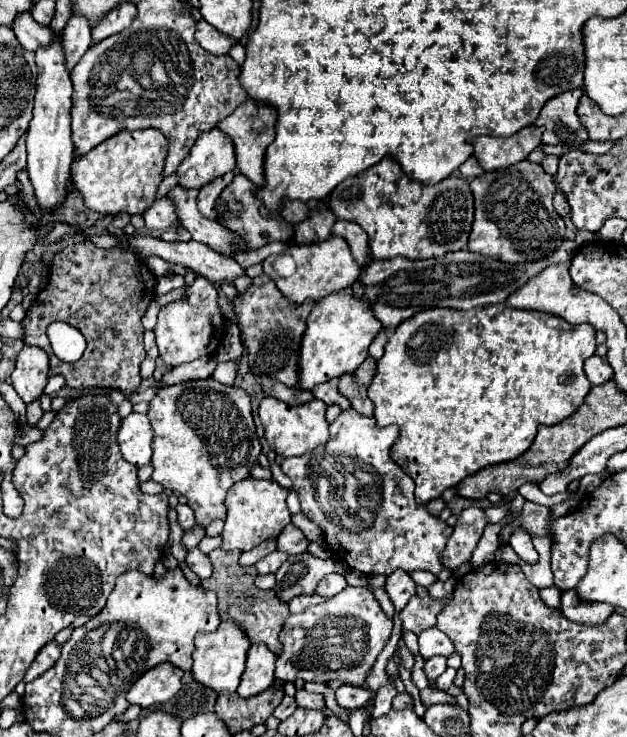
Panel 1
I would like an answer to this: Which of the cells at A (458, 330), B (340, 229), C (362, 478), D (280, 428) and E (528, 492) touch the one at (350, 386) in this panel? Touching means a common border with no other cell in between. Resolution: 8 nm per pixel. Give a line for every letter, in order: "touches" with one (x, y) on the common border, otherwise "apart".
A: touches (370, 399)
B: apart
C: touches (361, 413)
D: apart
E: apart

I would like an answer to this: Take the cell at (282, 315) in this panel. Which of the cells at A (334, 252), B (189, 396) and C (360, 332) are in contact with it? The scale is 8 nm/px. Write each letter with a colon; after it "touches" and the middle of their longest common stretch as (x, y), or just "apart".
A: touches (283, 293)
B: apart
C: touches (301, 345)

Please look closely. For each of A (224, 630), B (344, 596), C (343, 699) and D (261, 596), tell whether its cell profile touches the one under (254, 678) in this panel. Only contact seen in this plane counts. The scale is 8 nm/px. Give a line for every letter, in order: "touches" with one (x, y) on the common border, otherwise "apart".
A: touches (244, 668)
B: touches (274, 667)
C: apart
D: touches (267, 647)

